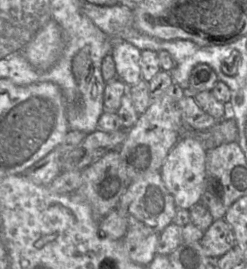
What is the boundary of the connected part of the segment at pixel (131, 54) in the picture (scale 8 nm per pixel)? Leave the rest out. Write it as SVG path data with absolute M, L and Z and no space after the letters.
M114 41L110 55L115 63L116 76L127 86L136 85L141 79L141 51L126 41Z

